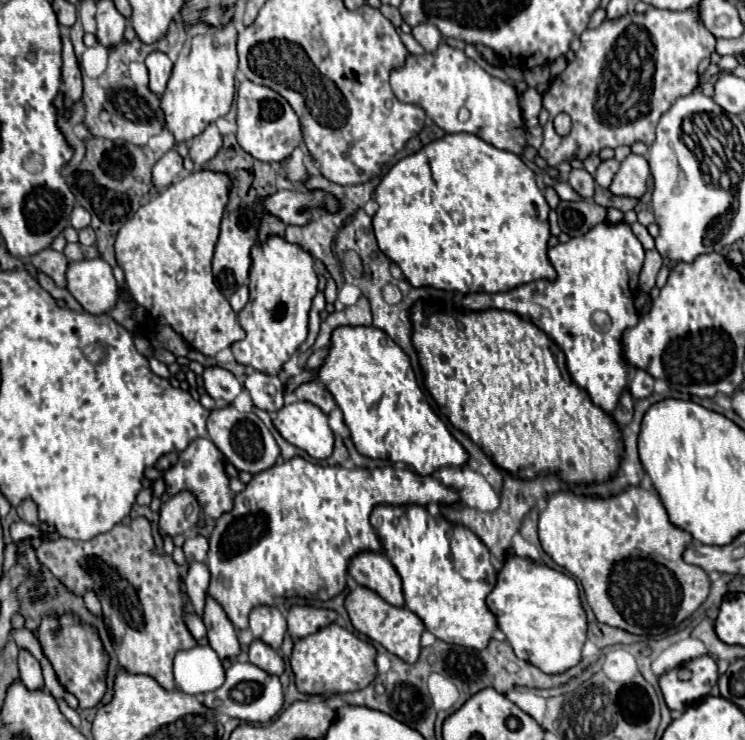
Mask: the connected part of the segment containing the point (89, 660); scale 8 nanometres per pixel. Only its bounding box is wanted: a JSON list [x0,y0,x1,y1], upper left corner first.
[36,613,110,709]

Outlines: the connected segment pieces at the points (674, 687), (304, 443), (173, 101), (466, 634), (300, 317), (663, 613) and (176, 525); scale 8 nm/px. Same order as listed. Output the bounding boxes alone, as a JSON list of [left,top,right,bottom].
[[660,655,718,711],[274,401,334,459],[160,19,238,141],[370,505,498,649],[232,237,318,375],[538,487,708,639],[158,491,200,539]]

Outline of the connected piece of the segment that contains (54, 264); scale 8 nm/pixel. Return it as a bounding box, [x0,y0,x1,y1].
[30,249,68,287]

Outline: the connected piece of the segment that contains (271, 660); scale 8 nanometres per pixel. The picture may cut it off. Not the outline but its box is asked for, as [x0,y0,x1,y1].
[248,641,284,677]

